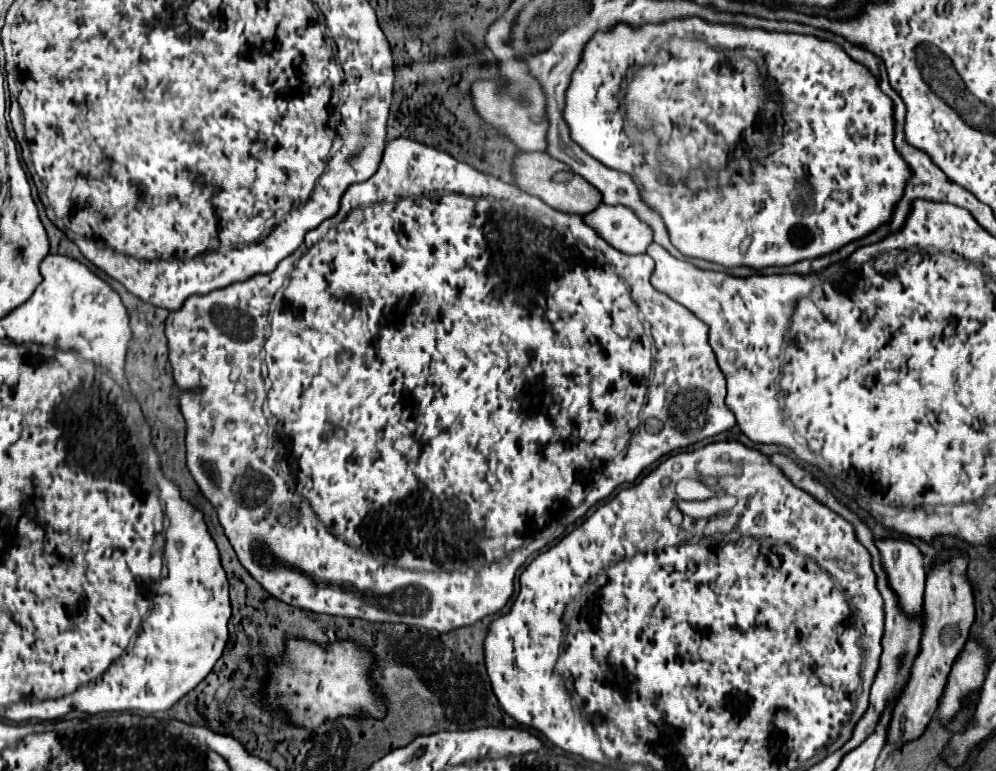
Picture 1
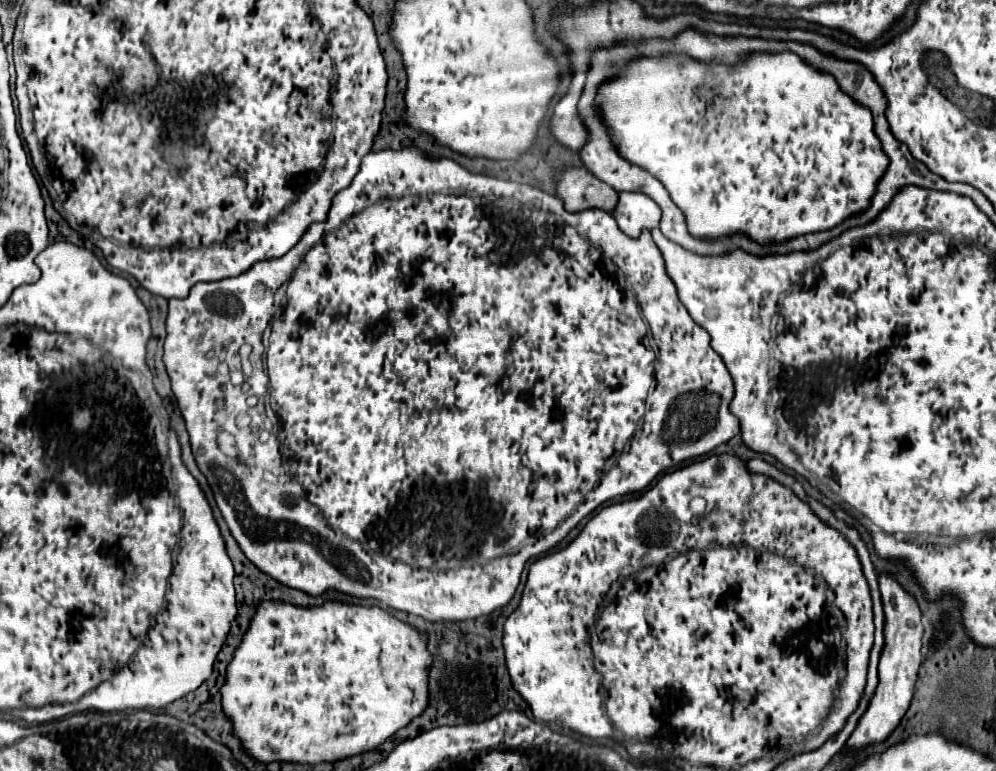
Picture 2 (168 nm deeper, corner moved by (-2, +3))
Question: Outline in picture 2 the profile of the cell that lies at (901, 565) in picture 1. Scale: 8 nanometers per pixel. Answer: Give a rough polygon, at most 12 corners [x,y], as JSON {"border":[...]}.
{"border":[[880,576],[884,648],[848,748],[882,742],[906,714],[922,664],[918,602]]}

